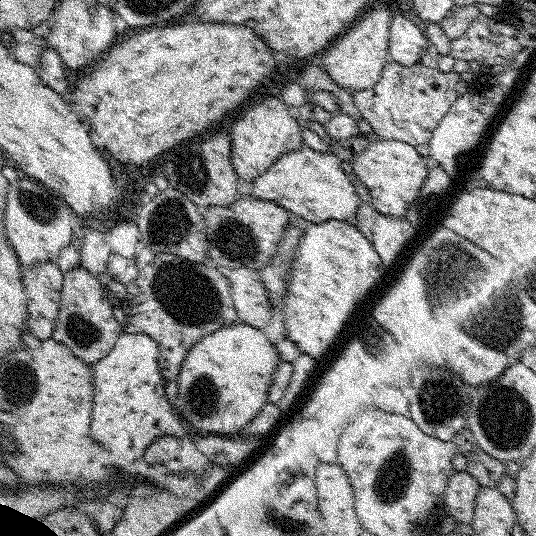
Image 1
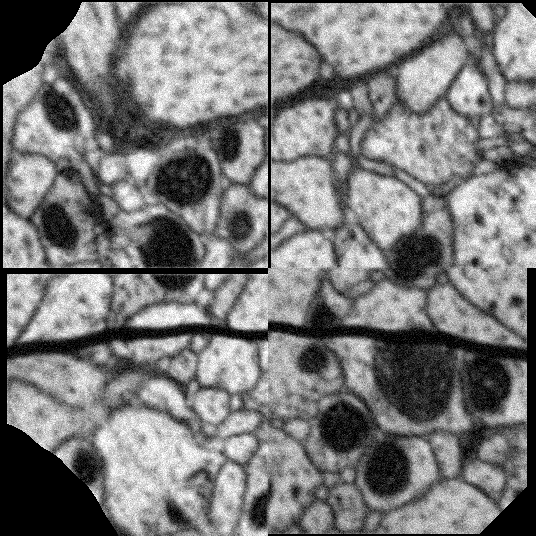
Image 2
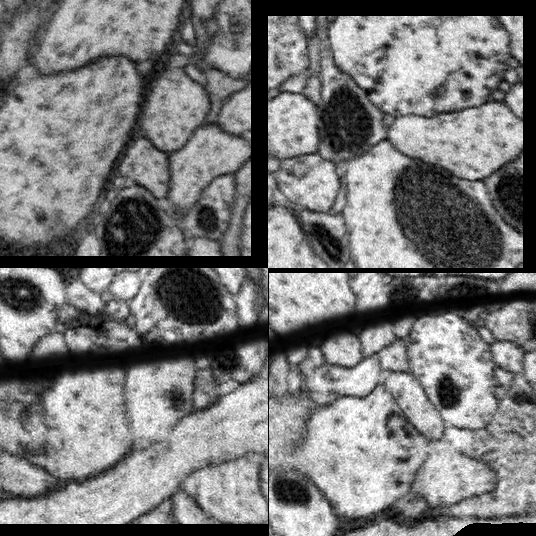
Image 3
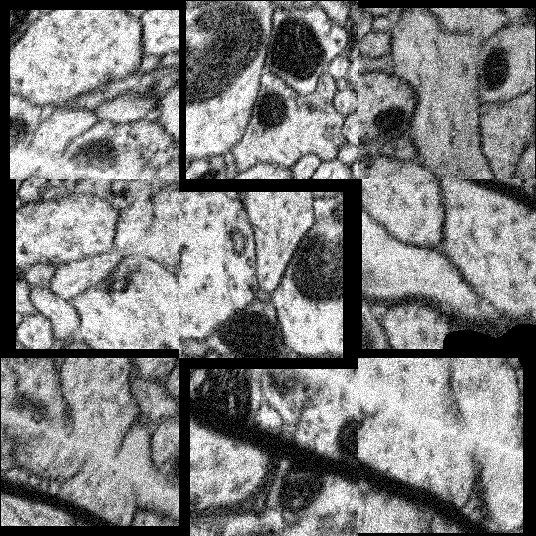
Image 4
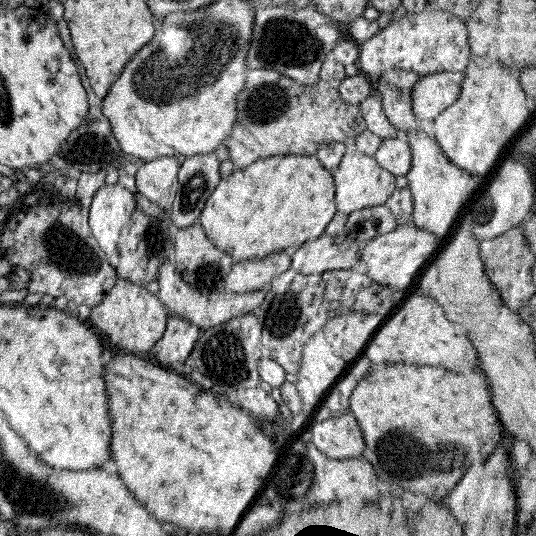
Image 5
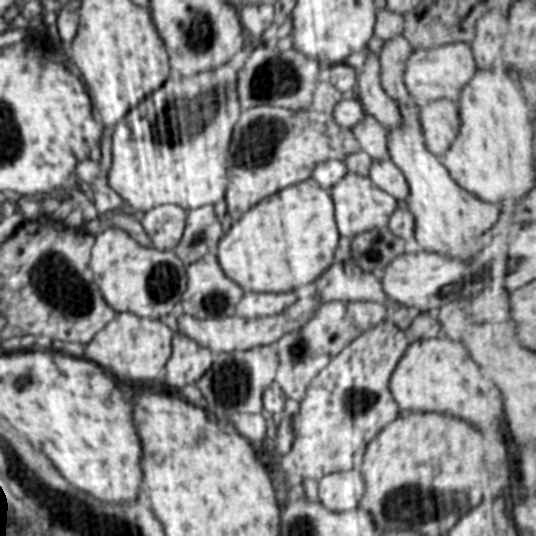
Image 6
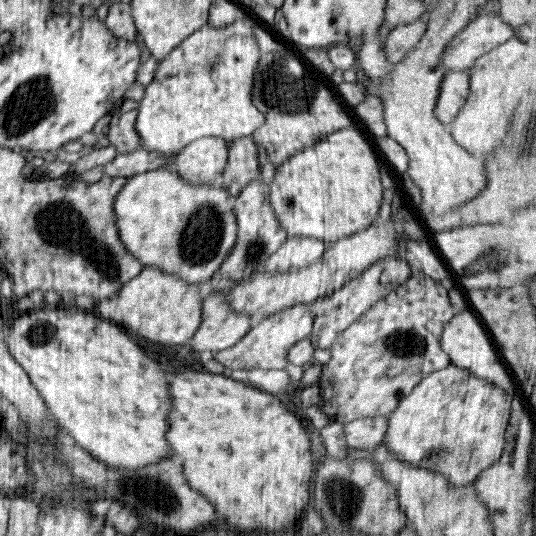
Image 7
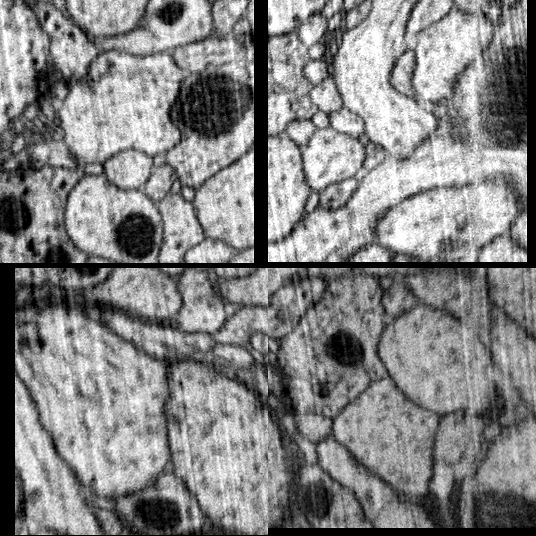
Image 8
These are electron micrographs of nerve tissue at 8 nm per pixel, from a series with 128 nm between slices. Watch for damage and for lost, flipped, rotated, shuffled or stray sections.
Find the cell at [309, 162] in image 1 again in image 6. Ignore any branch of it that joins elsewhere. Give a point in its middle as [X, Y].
[223, 336]

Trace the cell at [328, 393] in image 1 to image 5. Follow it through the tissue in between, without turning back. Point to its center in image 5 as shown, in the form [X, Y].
[279, 117]

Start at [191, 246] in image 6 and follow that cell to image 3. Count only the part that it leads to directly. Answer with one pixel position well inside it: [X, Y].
[327, 236]

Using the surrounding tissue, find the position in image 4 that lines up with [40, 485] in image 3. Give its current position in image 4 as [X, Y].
[486, 494]

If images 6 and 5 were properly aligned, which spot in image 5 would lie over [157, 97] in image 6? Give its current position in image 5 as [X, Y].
[140, 58]

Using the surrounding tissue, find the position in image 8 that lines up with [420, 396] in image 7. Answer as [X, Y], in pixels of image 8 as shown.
[366, 402]

